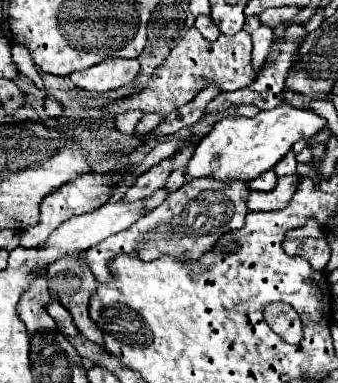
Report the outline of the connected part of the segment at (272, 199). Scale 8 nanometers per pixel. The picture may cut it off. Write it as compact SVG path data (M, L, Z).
M298 174L278 178L278 184L272 192L250 192L248 194L248 212L270 212L284 208L298 186Z

